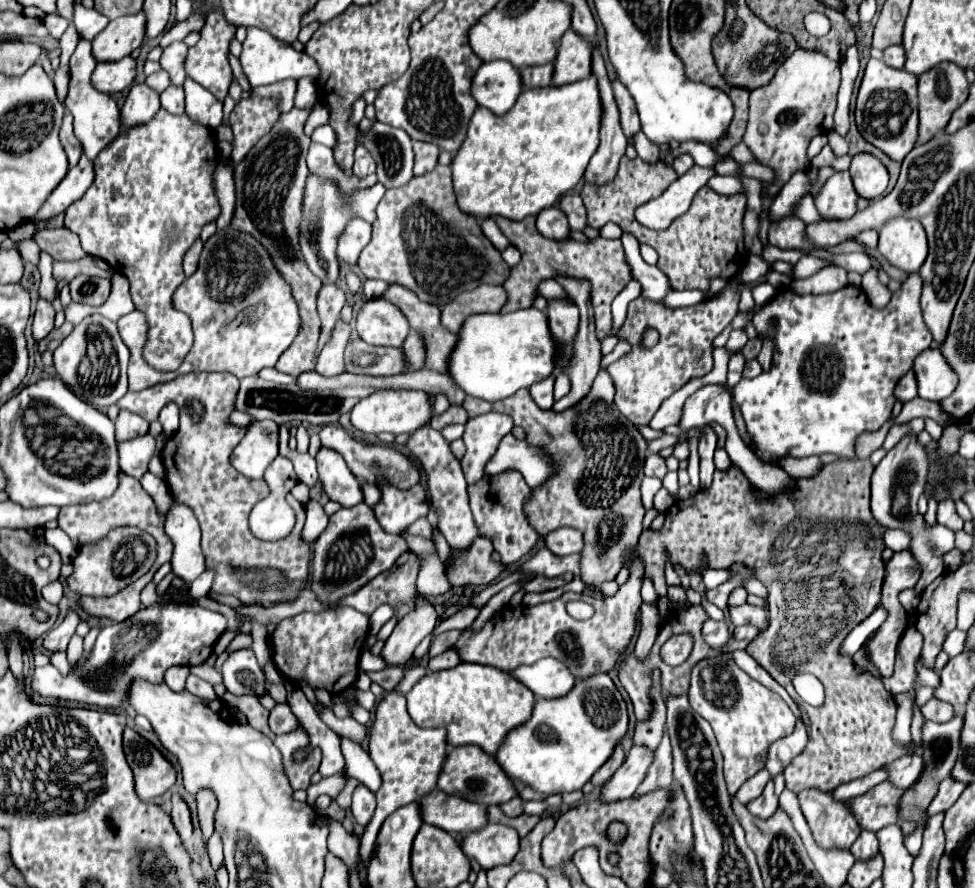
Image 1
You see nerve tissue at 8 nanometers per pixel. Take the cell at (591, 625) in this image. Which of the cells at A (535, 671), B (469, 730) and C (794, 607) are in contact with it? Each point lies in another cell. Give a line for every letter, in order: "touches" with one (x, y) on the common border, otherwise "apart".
A: touches (552, 659)
B: touches (486, 665)
C: touches (641, 564)

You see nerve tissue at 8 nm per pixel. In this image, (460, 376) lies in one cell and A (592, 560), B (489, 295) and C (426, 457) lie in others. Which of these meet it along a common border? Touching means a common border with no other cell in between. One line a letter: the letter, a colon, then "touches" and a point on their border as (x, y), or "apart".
A: touches (496, 400)
B: touches (475, 314)
C: apart

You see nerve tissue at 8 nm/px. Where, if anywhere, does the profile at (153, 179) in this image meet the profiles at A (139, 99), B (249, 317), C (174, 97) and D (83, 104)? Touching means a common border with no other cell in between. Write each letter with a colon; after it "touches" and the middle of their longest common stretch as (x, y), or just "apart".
A: touches (146, 122)
B: touches (148, 330)
C: touches (171, 112)
D: touches (107, 144)

